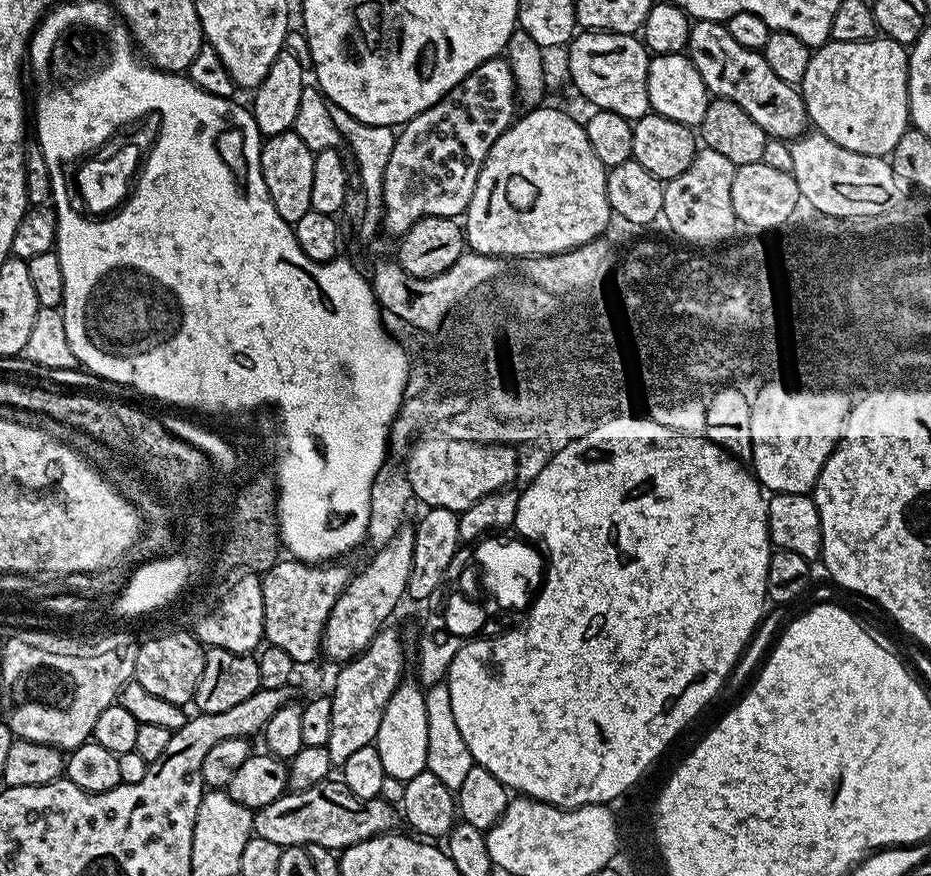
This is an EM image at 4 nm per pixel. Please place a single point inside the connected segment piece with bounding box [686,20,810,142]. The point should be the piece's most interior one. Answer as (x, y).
(731, 72)

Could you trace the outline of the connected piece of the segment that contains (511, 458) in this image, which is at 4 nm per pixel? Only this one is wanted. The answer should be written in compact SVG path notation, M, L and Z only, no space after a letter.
M428 434L417 439L411 447L404 464L404 471L411 486L412 496L424 503L425 507L450 509L455 512L469 511L473 503L487 494L505 489L514 484L518 474L518 452L512 444L482 444L466 440L462 436L456 439Z

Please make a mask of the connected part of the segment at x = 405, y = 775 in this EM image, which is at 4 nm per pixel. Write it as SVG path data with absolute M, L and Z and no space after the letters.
M402 682L394 690L382 714L382 726L378 726L374 747L378 750L378 758L382 758L384 775L389 781L409 780L428 767L428 723L424 693L425 689L419 683Z

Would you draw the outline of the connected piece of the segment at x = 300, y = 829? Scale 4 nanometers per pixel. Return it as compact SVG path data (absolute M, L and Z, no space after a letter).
M329 778L322 781L321 784L315 784L301 792L286 791L277 800L254 812L252 826L255 835L267 838L270 842L278 842L278 846L282 849L317 844L333 850L343 850L358 842L366 842L375 836L391 833L395 829L392 827L395 826L396 820L398 824L397 809L393 805L392 808L384 801L384 798L363 800L354 794L350 794L350 790L339 779Z

